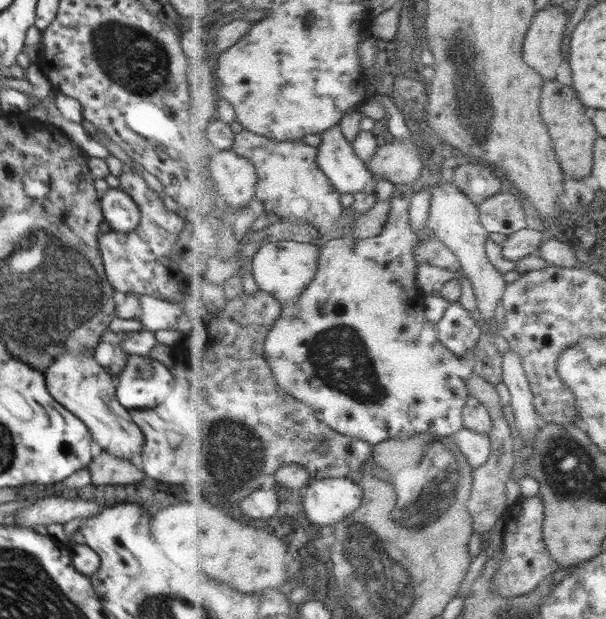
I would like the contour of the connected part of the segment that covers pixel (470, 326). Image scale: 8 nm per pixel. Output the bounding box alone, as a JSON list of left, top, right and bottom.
[438,303,482,357]

